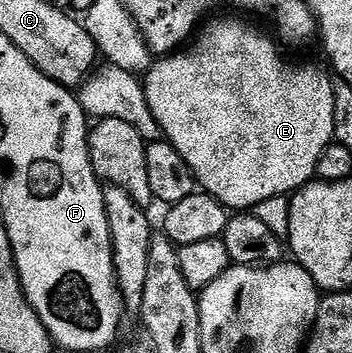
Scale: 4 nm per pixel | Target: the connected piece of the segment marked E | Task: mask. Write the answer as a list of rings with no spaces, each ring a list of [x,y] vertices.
[[[212,19],[194,37],[193,43],[186,50],[180,50],[170,56],[156,59],[151,65],[150,72],[146,73],[145,87],[149,110],[153,110],[153,118],[157,118],[160,133],[165,137],[167,143],[177,150],[177,154],[181,154],[181,158],[185,158],[185,162],[189,162],[189,170],[193,170],[196,185],[202,191],[208,192],[213,198],[217,198],[217,202],[224,204],[228,210],[253,210],[258,204],[265,202],[265,198],[290,197],[316,179],[317,162],[321,159],[321,154],[325,154],[325,150],[335,139],[334,88],[336,81],[327,68],[328,73],[315,64],[290,64],[279,53],[280,45],[270,35],[267,37],[265,33],[258,32],[253,25],[243,21],[246,19],[235,19],[239,20]]]

